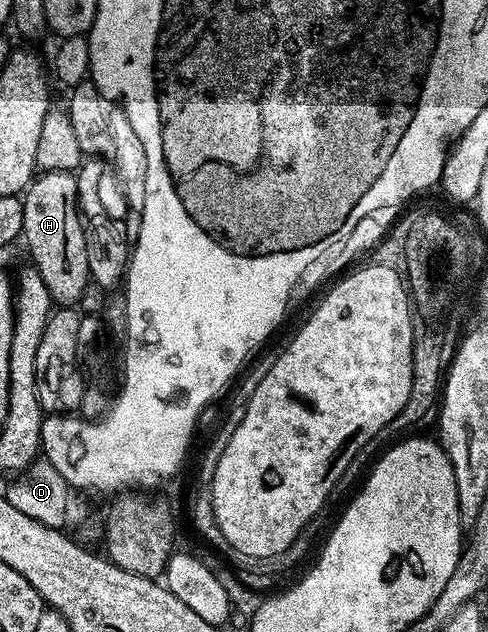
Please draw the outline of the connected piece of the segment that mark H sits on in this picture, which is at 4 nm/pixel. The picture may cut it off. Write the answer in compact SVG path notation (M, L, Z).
M59 170L49 174L41 173L32 179L31 186L22 195L24 204L24 232L22 242L28 245L31 265L42 276L46 288L50 288L53 303L60 308L72 308L77 305L84 289L90 284L88 265L86 264L86 236L82 232L80 211L76 208L75 173Z

